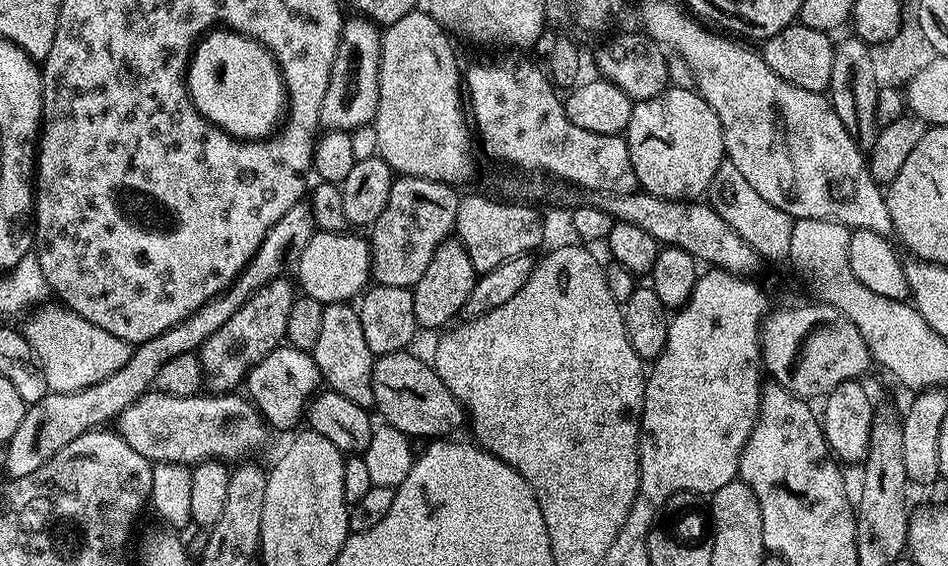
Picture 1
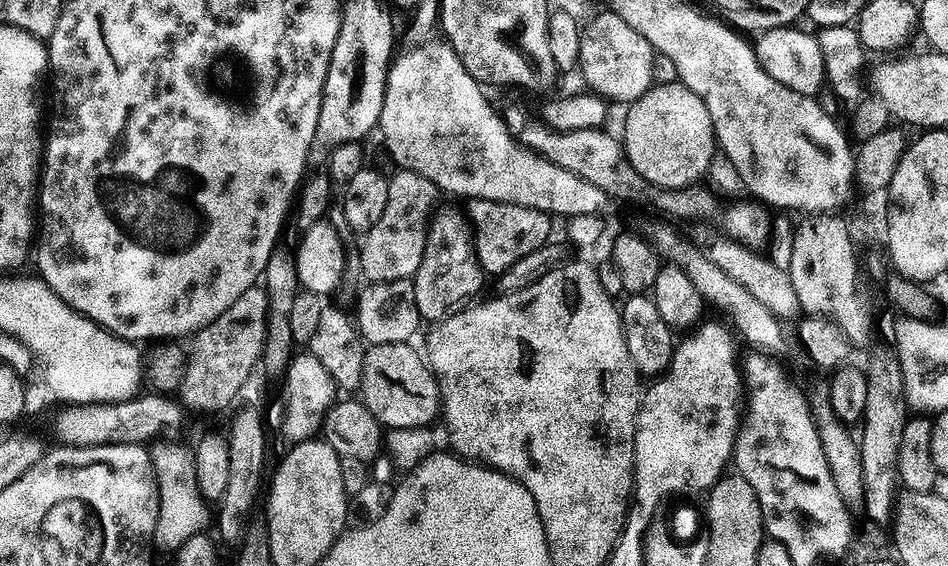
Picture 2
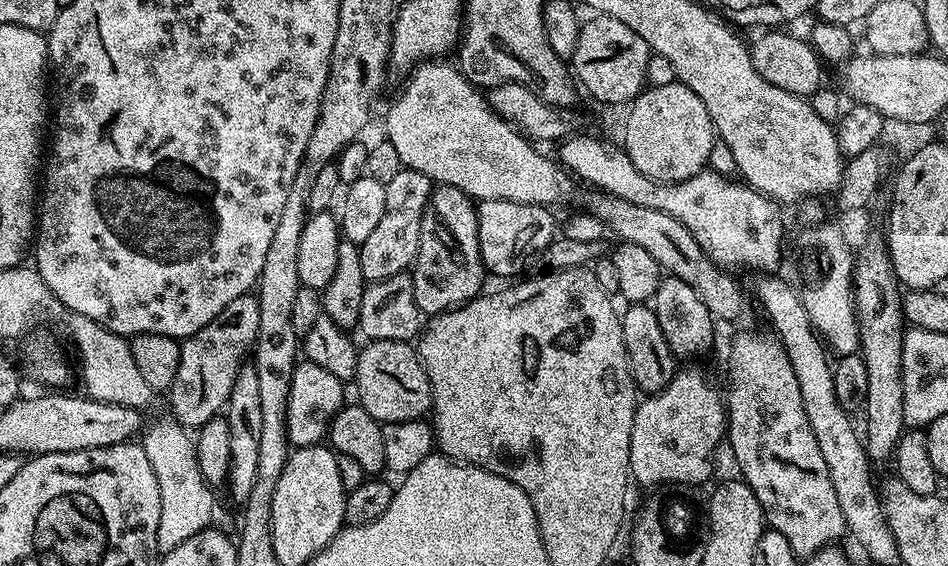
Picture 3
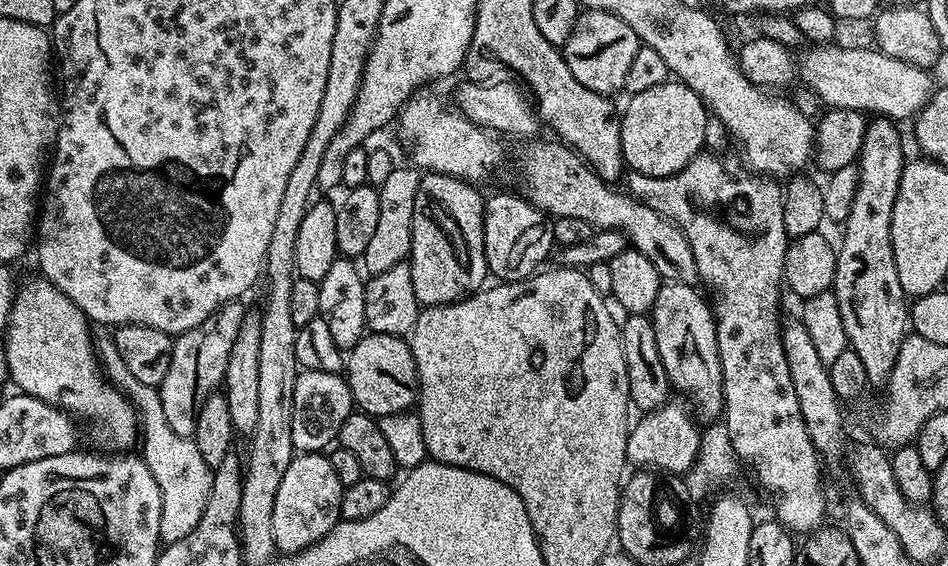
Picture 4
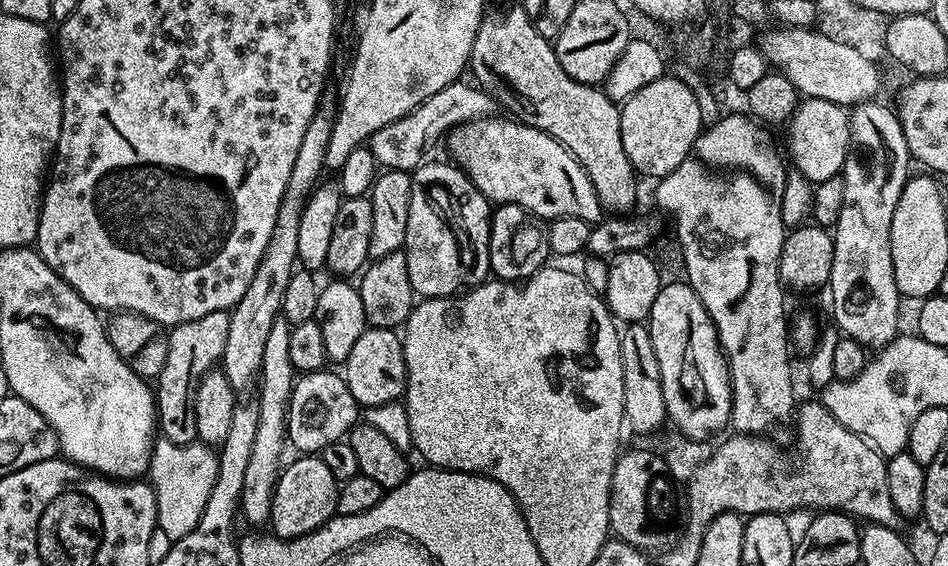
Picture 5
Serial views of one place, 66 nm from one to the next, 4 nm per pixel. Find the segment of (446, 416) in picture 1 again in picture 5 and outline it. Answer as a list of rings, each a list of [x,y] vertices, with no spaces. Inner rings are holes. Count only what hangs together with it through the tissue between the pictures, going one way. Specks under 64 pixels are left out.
[[[365,328],[362,338],[351,348],[350,358],[343,362],[342,375],[356,403],[365,409],[399,401],[408,389],[403,339],[390,328]]]

